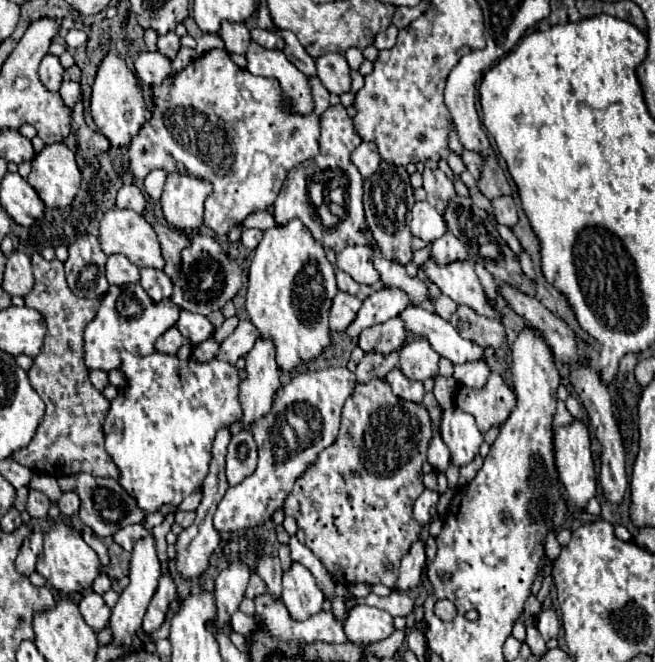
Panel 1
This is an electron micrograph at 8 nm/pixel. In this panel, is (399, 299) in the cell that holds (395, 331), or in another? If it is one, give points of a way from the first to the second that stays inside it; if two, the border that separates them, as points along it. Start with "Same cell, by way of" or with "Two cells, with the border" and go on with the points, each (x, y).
Two cells, with the border (357, 342), (359, 342), (359, 336), (364, 329), (374, 327), (374, 325), (379, 325), (388, 321), (388, 319), (401, 315)

